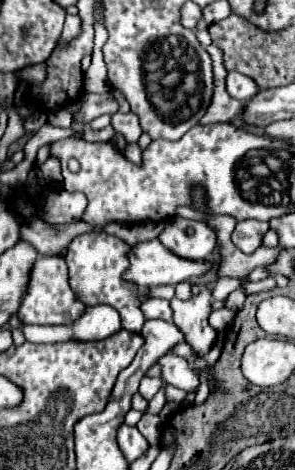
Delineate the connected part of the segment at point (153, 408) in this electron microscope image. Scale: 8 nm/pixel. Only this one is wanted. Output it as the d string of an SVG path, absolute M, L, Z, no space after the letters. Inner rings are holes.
M165 381L162 382L162 386L158 393L153 397L151 401L148 403L148 408L146 410L146 413L158 415L160 411L162 410L163 406L166 403L165 399Z

